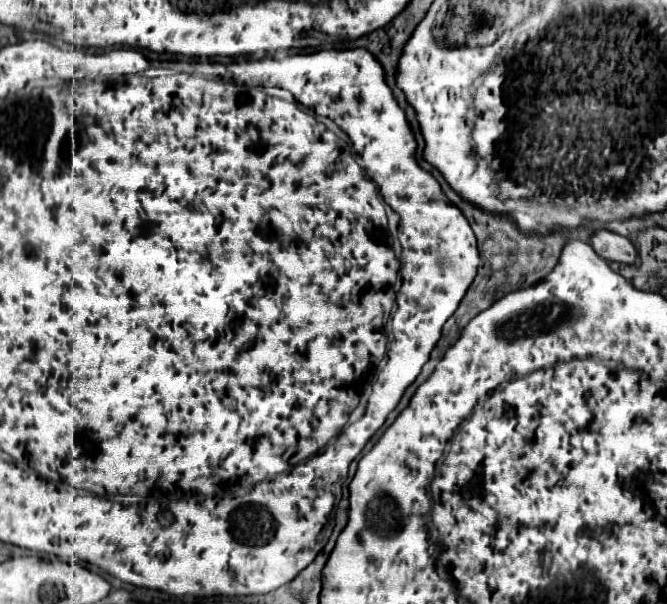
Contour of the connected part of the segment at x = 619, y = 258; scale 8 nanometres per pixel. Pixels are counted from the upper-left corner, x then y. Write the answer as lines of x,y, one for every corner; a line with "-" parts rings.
597,230
591,236
591,246
605,260
615,260
615,262
623,262
623,264
637,262
635,246
631,244
631,240
615,234
615,232

